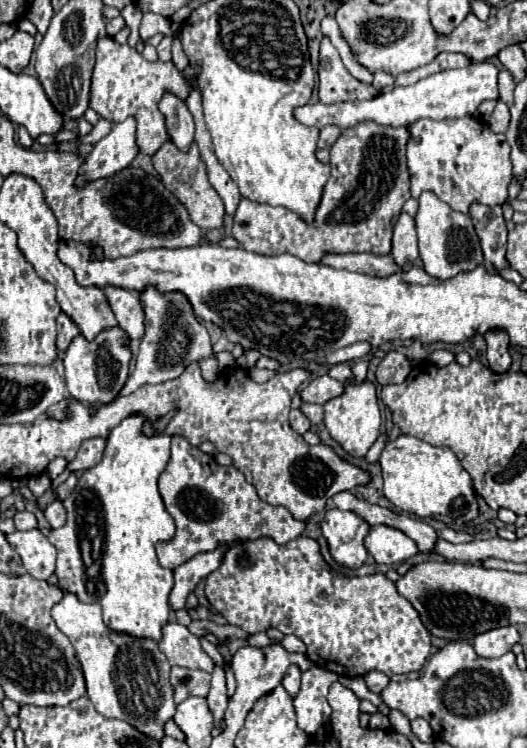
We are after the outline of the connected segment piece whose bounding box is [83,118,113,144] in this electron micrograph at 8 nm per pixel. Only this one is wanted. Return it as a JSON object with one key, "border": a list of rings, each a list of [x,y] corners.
{"border":[[[99,118],[99,122],[93,126],[93,132],[91,132],[91,134],[87,134],[87,136],[83,136],[83,142],[85,142],[85,144],[95,144],[95,142],[99,142],[103,136],[107,136],[107,134],[109,134],[111,126],[113,126],[113,124],[111,124],[109,120]]]}

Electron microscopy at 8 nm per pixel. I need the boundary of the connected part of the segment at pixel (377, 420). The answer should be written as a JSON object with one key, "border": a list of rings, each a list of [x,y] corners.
{"border":[[[355,380],[345,384],[345,394],[329,400],[325,404],[325,426],[335,442],[341,444],[341,448],[353,456],[353,458],[363,458],[367,450],[373,446],[373,442],[379,436],[381,428],[381,416],[379,416],[379,404],[377,404],[377,394],[375,386],[371,382],[363,382],[361,386],[355,384]]]}

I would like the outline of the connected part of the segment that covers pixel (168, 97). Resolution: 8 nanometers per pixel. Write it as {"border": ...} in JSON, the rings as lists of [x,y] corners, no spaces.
{"border":[[[165,92],[163,98],[159,100],[159,110],[165,116],[167,134],[171,136],[175,146],[179,150],[187,150],[193,142],[195,124],[193,124],[193,116],[191,116],[185,100],[175,96],[173,92]]]}

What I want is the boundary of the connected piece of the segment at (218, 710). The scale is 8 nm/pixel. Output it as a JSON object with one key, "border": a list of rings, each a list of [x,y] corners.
{"border":[[[215,668],[213,670],[213,680],[211,680],[211,692],[207,696],[207,702],[209,702],[209,708],[215,716],[215,726],[219,726],[223,714],[225,714],[225,708],[227,708],[227,686],[225,686],[225,672],[223,668]]]}

